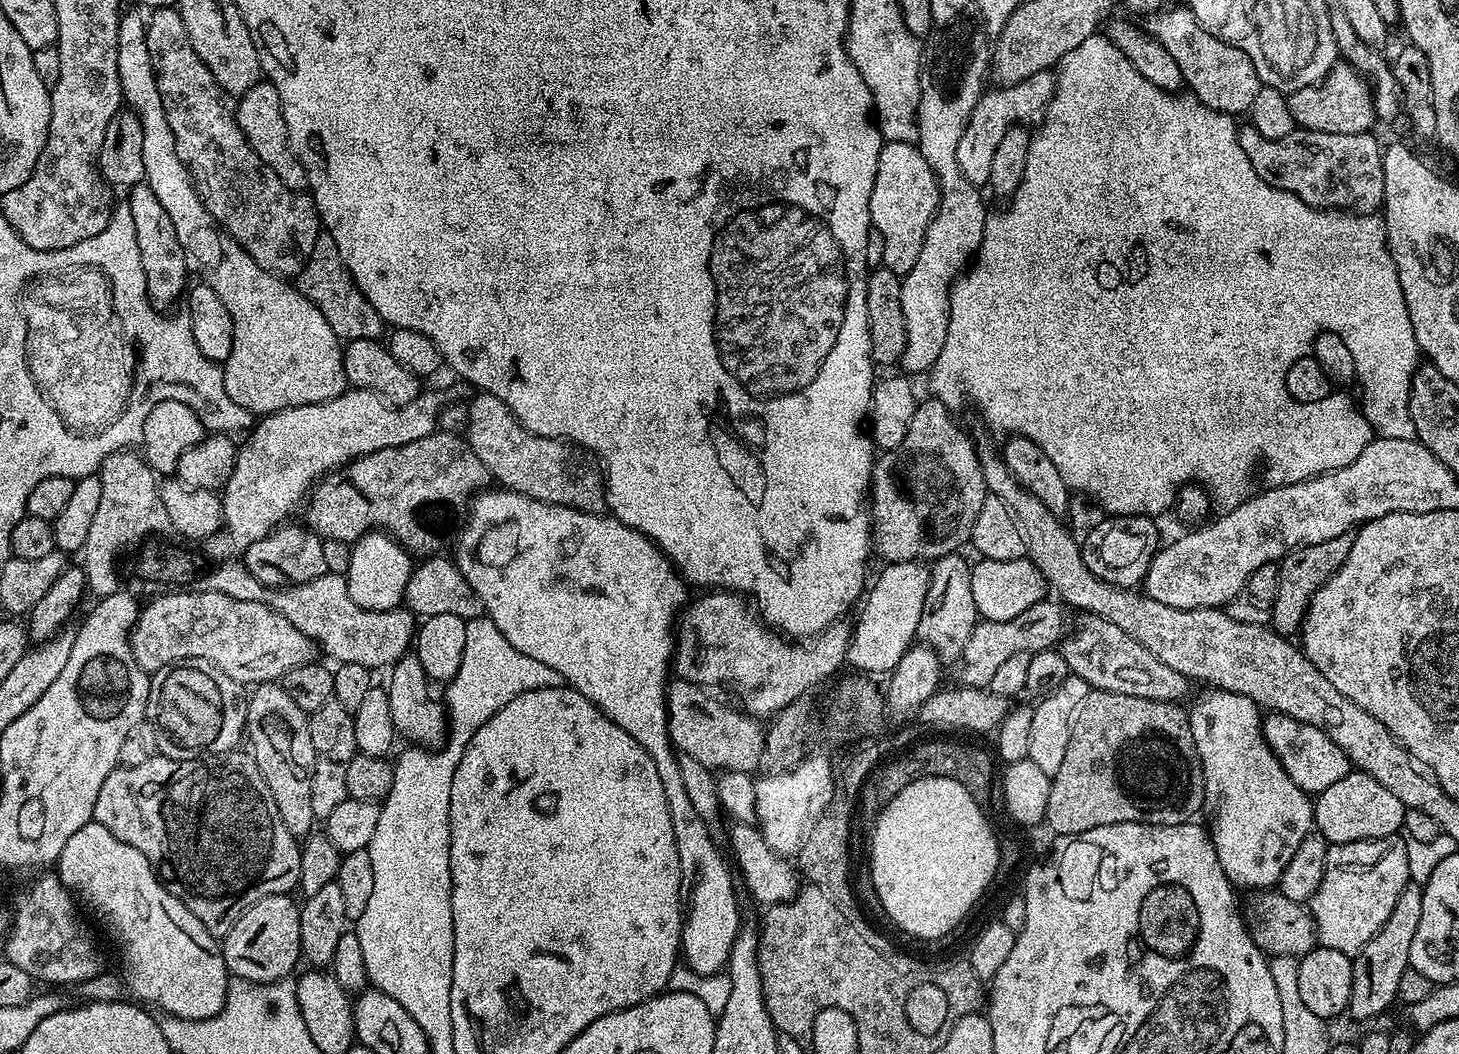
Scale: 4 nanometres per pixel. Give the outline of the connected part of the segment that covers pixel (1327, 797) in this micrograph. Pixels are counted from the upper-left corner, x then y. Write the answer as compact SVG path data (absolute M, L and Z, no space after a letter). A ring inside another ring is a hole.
M1349 771L1347 776L1338 778L1334 786L1326 786L1314 800L1314 828L1333 844L1377 840L1383 836L1395 836L1404 827L1405 806L1364 772Z

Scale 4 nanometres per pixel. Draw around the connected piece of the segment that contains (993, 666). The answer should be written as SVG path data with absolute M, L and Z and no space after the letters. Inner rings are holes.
M1048 598L1040 600L1029 609L1022 611L1017 617L1011 618L1010 621L994 622L981 619L970 634L970 642L966 642L964 652L958 661L960 676L964 679L961 681L970 688L987 688L990 678L994 678L994 673L1013 654L1056 648L1066 632L1064 629L1065 609L1059 603L1051 604L1050 600Z

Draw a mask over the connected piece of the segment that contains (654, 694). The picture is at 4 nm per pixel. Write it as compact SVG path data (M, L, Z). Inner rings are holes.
M481 490L475 493L471 498L470 507L467 509L466 515L468 514L469 520L468 525L464 528L464 548L468 551L468 557L459 561L462 574L466 578L466 582L472 584L472 589L476 591L476 597L484 603L484 611L488 619L495 622L498 630L502 630L502 634L506 634L510 643L520 648L522 654L530 654L530 658L534 658L546 666L551 666L553 670L558 670L558 674L562 674L567 687L575 688L576 691L581 692L591 704L601 708L615 724L622 726L622 730L626 730L626 734L630 734L630 738L634 738L638 742L638 746L642 746L642 750L646 750L646 754L654 762L654 766L658 770L658 778L662 778L662 790L666 794L666 802L670 810L670 822L674 826L674 842L678 846L678 862L680 863L682 881L682 927L680 929L682 956L687 967L693 968L703 976L713 976L716 972L723 972L736 941L736 935L739 934L742 927L740 904L736 901L736 888L732 885L734 872L726 856L726 861L724 861L719 846L712 841L712 832L708 829L711 828L709 821L698 818L698 810L694 810L694 805L691 804L690 798L686 794L686 782L682 782L682 770L678 770L678 752L677 749L673 748L672 740L668 737L666 689L670 683L670 661L674 656L674 613L685 607L686 601L689 599L687 592L689 589L672 561L648 537L638 530L627 528L622 521L611 515L579 512L577 508L567 508L561 504L547 504L541 500L524 496L521 492L492 491Z

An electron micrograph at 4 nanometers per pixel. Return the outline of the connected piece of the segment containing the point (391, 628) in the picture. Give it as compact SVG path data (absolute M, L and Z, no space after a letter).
M233 558L216 566L208 576L207 587L235 600L268 605L298 626L298 630L302 630L302 634L306 634L313 645L320 647L321 644L325 654L333 656L336 662L366 666L370 670L387 669L401 660L413 647L414 633L418 628L413 613L403 607L375 612L358 606L354 598L350 598L347 579L329 571L305 584L269 588L254 578L243 562Z

